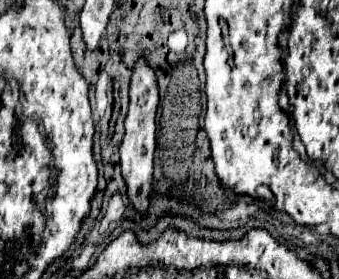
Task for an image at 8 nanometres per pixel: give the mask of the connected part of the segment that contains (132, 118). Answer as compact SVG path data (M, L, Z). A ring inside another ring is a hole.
M142 55L132 71L132 83L130 83L130 107L124 121L126 135L120 145L120 165L122 165L122 177L128 185L128 197L132 205L146 213L148 197L152 189L152 157L156 149L156 109L158 109L158 81L156 81L156 69L150 65L150 61Z

